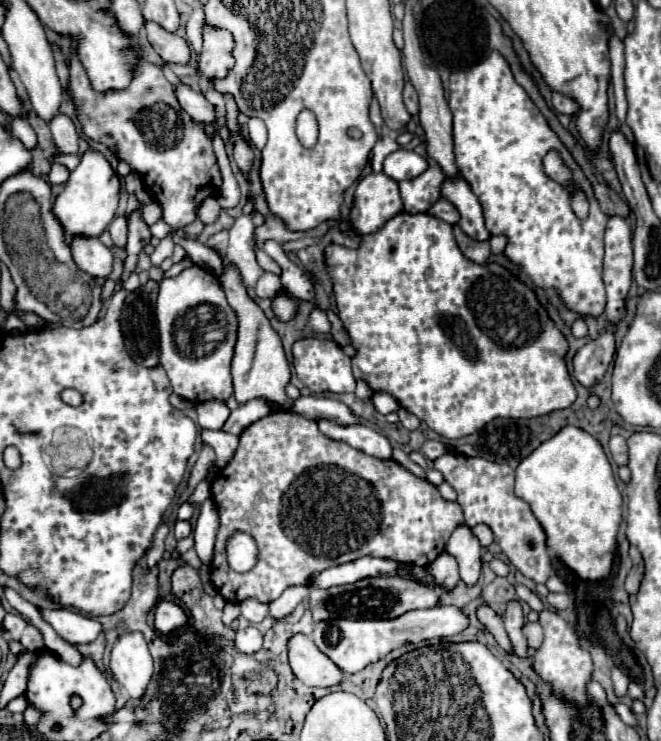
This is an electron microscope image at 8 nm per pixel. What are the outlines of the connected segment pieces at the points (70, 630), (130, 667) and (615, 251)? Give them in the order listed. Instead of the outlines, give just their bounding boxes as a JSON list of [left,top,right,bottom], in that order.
[[41,608,101,644],[111,632,153,698],[603,216,631,322]]

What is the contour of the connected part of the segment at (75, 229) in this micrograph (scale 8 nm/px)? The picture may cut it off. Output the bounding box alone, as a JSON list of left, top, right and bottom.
[51,150,121,242]

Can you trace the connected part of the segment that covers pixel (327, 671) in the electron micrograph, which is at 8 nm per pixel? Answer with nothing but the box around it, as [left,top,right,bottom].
[287,634,343,686]

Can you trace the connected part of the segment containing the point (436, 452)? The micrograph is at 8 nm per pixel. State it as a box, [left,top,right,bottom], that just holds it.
[421,440,449,460]

